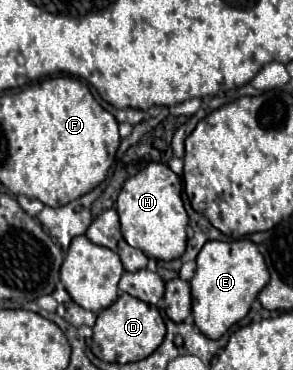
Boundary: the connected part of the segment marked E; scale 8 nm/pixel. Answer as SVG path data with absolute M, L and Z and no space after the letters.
M248 238L232 240L232 242L210 240L202 246L196 262L198 262L198 268L190 282L194 324L200 328L204 336L216 340L232 324L236 324L248 314L258 292L268 282L268 268L256 244Z

